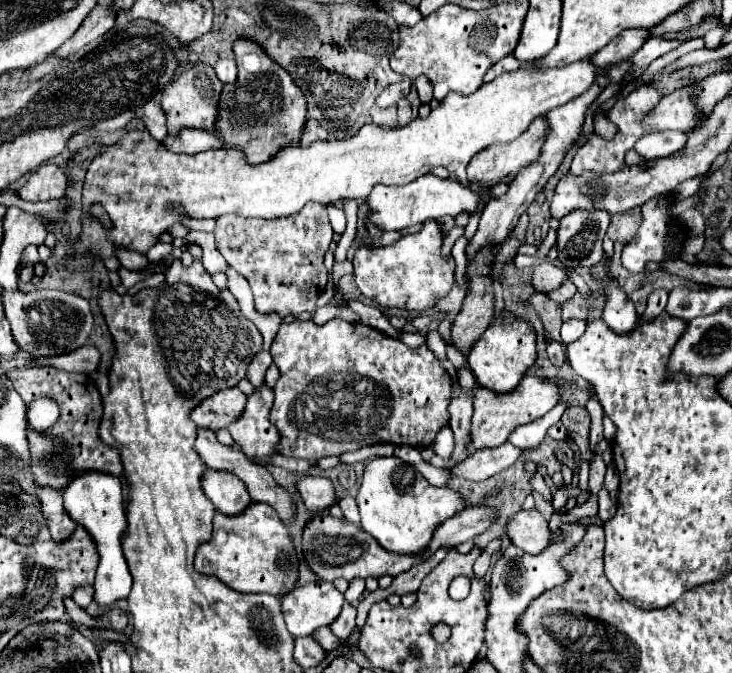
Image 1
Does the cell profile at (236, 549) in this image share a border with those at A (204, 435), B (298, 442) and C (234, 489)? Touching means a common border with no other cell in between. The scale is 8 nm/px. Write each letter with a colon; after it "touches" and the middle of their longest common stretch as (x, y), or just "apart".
A: touches (272, 509)
B: apart
C: touches (232, 515)

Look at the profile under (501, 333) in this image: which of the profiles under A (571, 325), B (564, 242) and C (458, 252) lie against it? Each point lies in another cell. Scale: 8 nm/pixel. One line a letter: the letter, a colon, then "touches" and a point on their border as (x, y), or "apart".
A: apart
B: apart
C: apart

